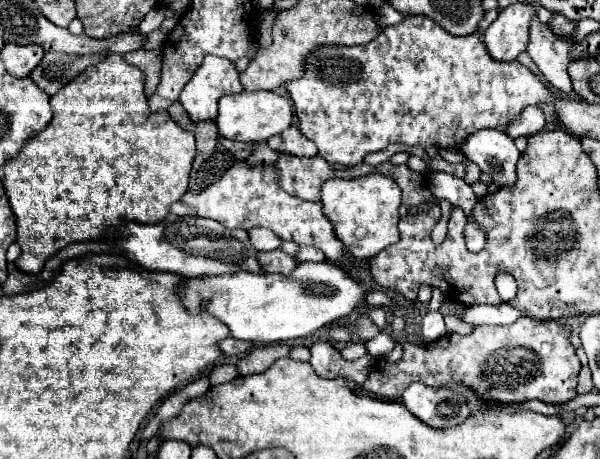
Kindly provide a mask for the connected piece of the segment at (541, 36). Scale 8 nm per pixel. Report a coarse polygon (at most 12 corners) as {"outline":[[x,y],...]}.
{"outline":[[540,20],[530,22],[528,54],[544,78],[572,94],[568,48]]}

